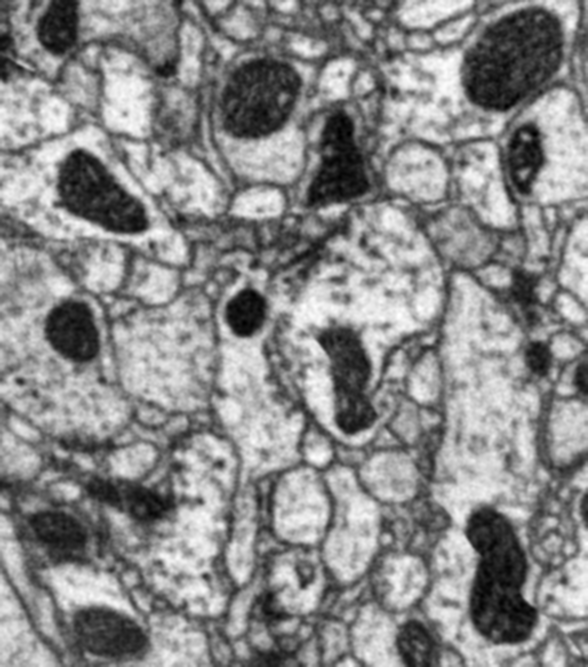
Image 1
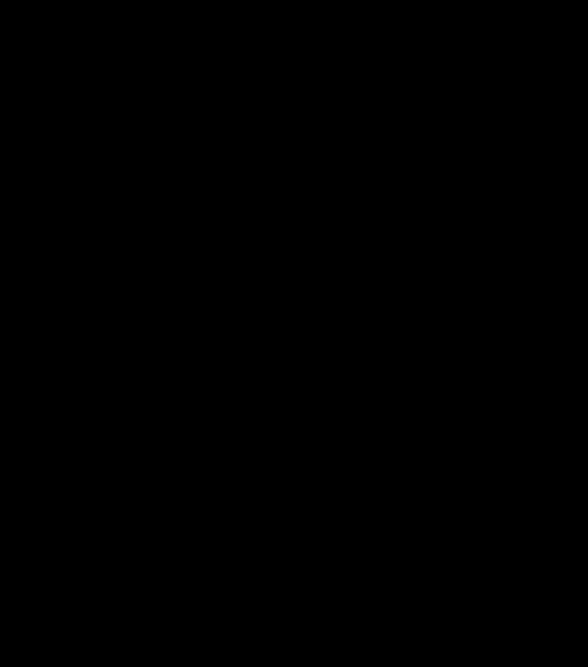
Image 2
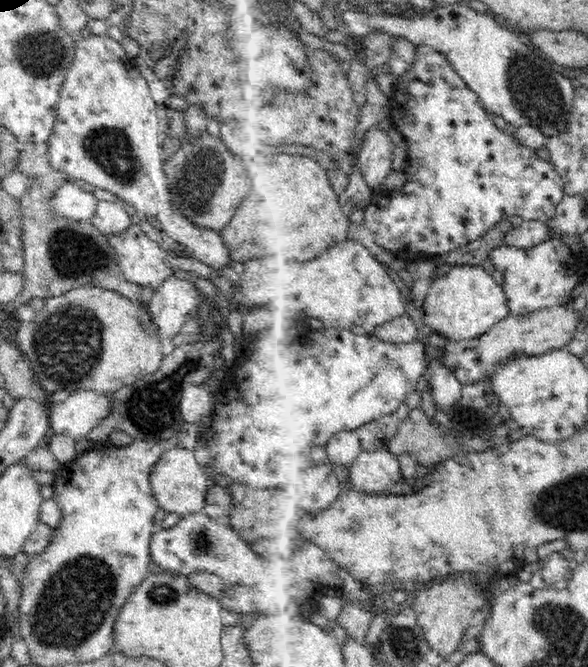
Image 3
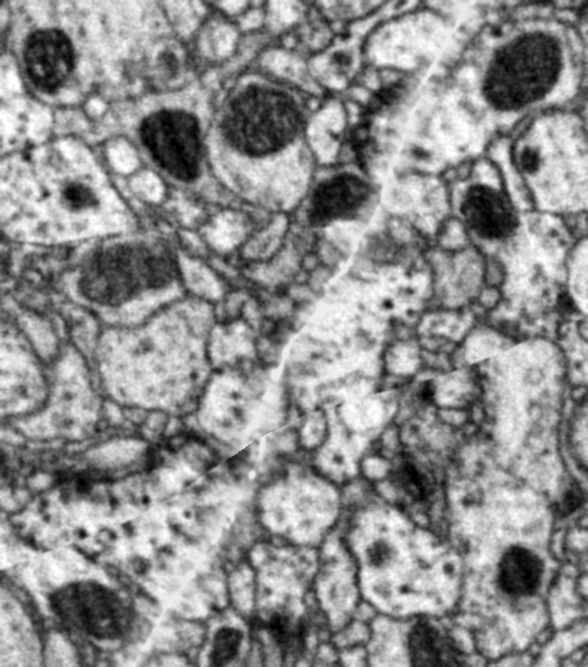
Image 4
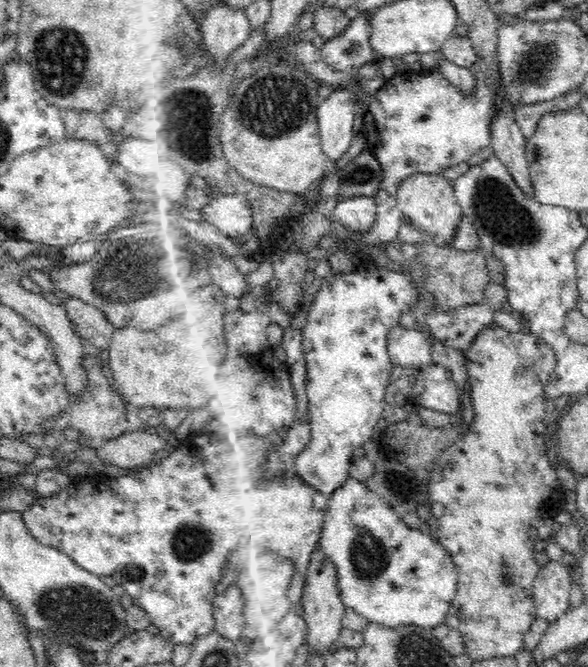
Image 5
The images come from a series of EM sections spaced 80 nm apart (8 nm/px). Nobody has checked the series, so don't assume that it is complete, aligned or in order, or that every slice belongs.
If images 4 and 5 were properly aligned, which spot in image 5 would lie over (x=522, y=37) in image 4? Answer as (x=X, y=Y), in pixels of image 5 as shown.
(x=529, y=30)

